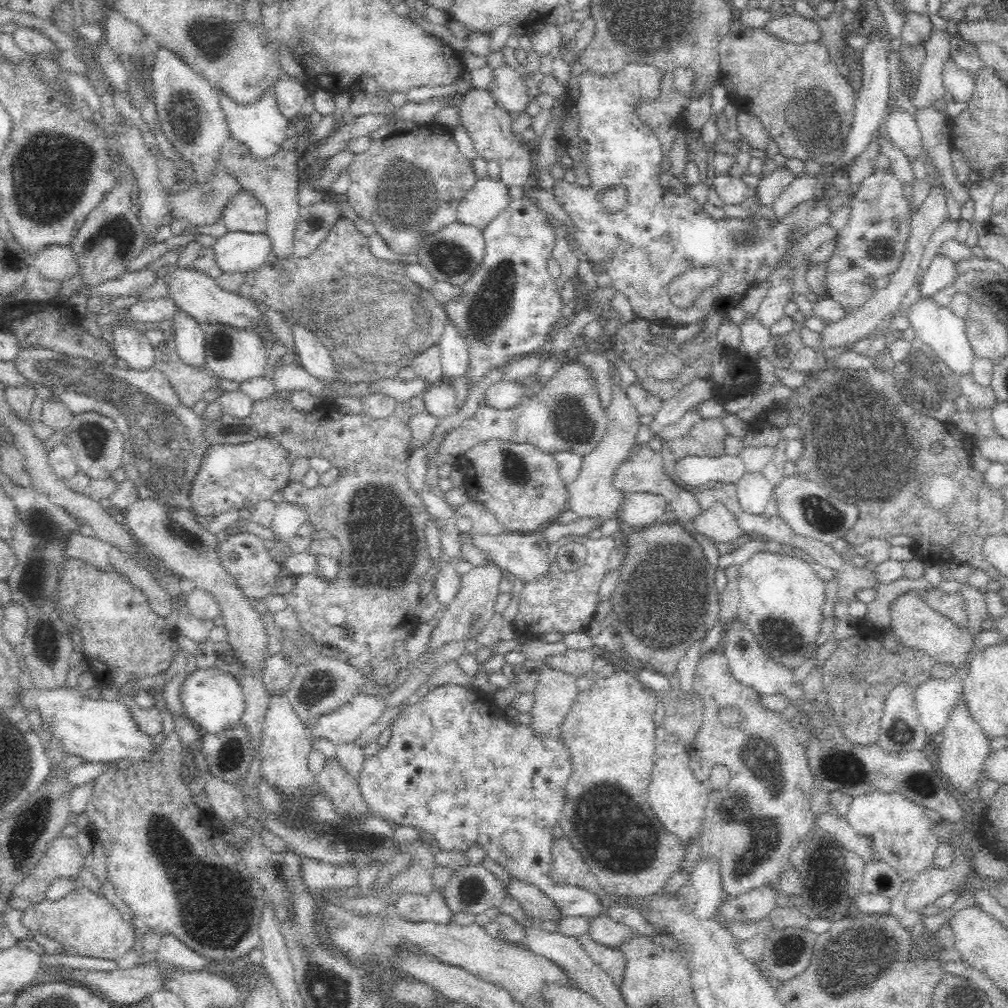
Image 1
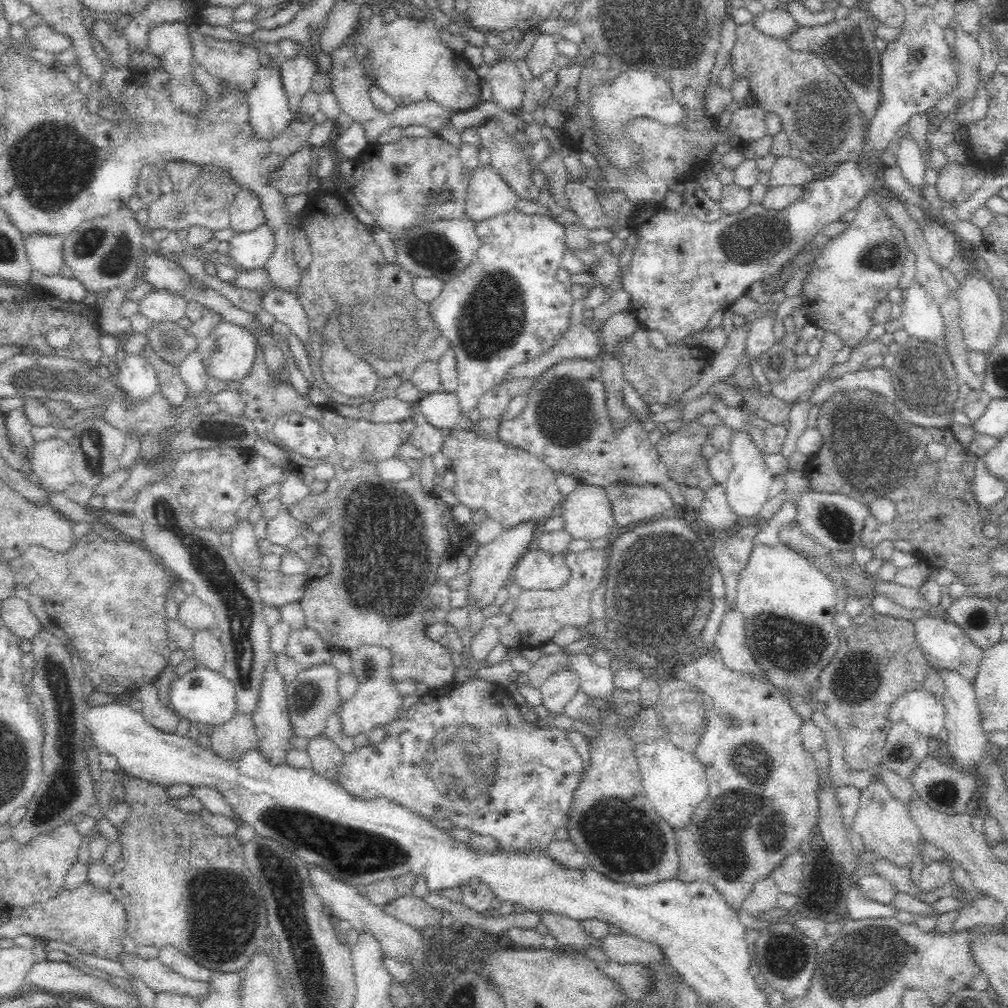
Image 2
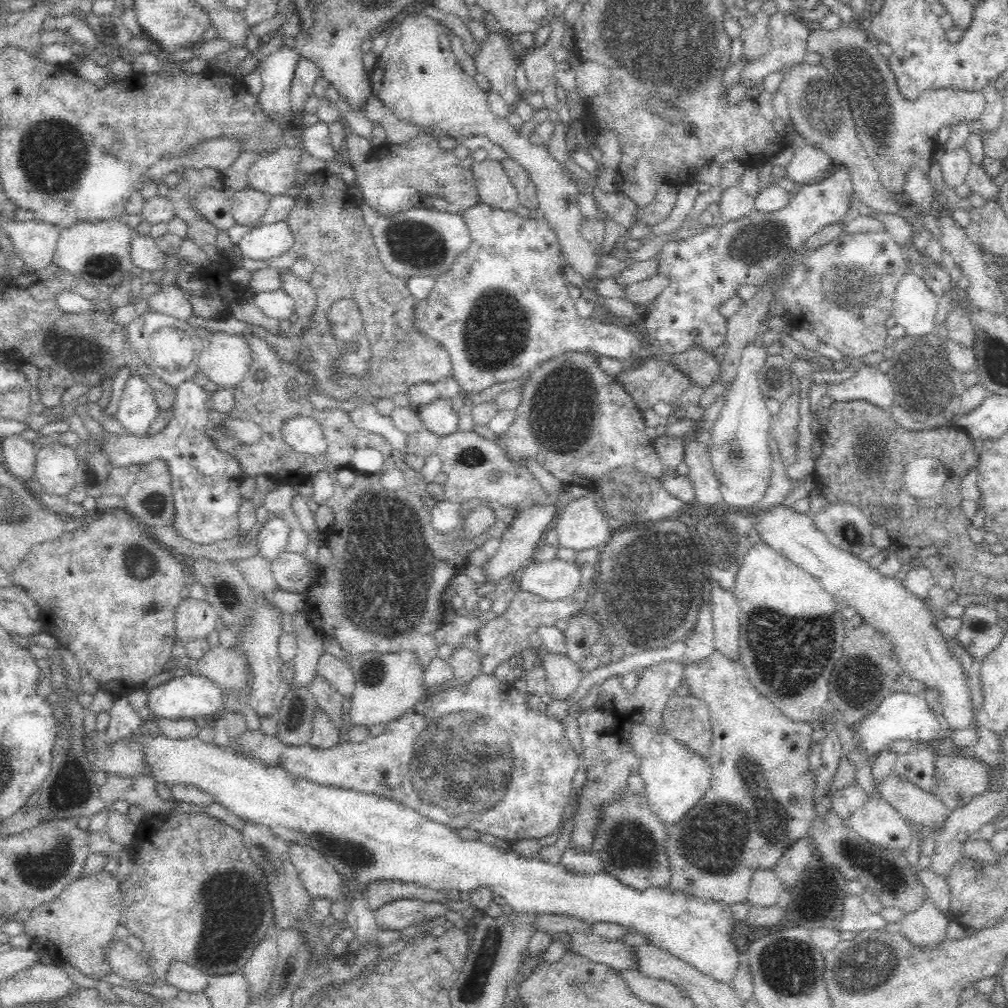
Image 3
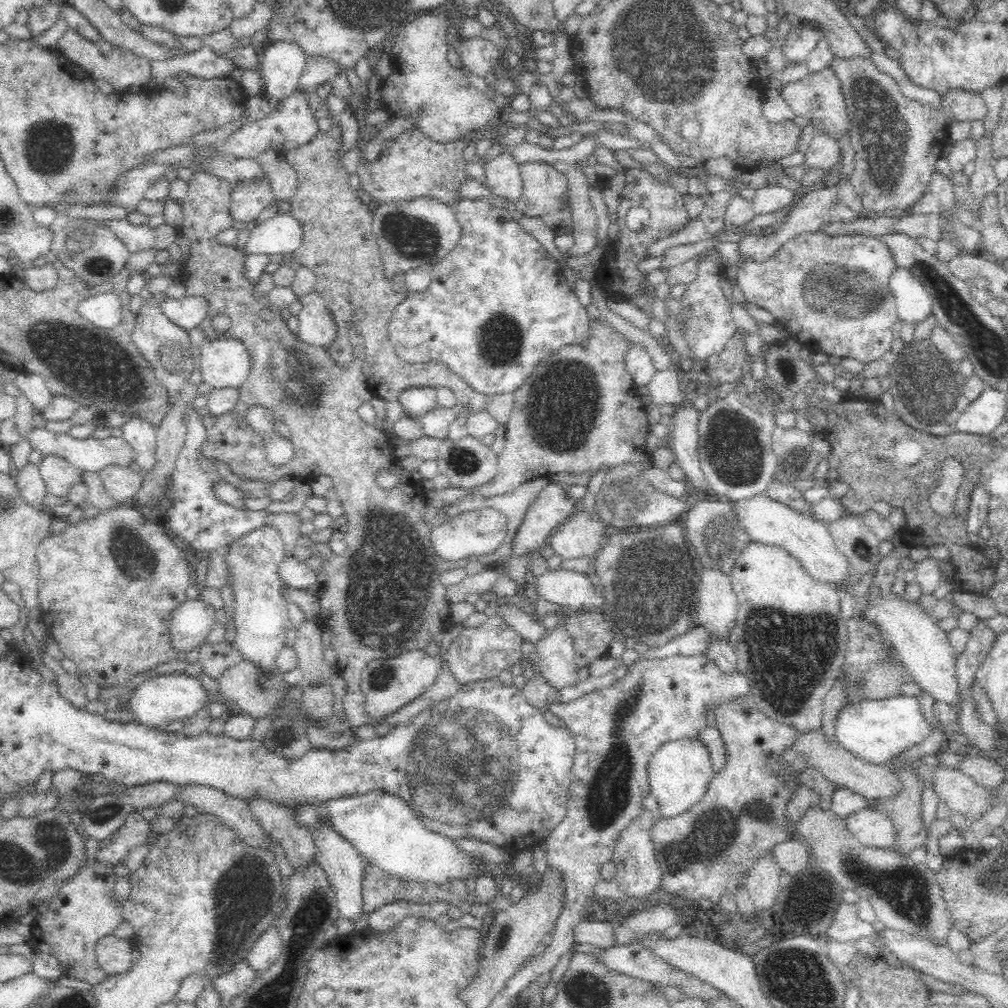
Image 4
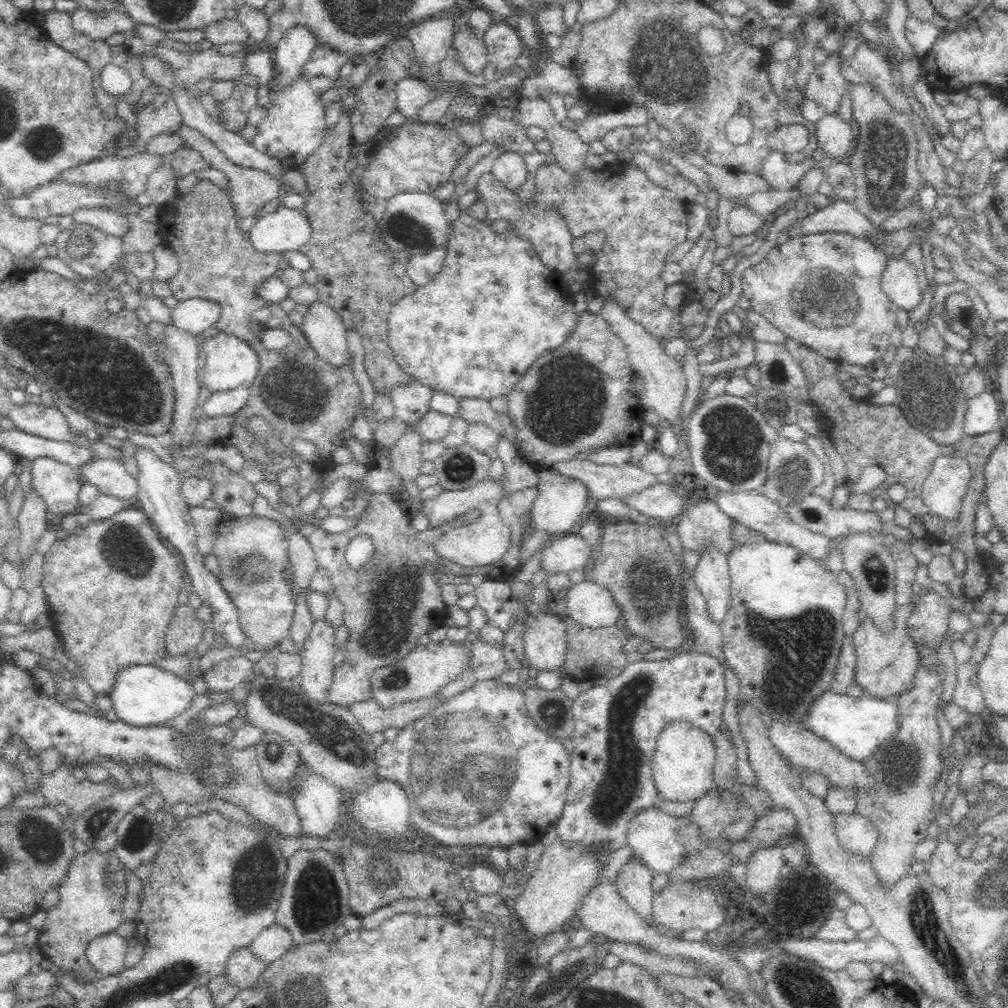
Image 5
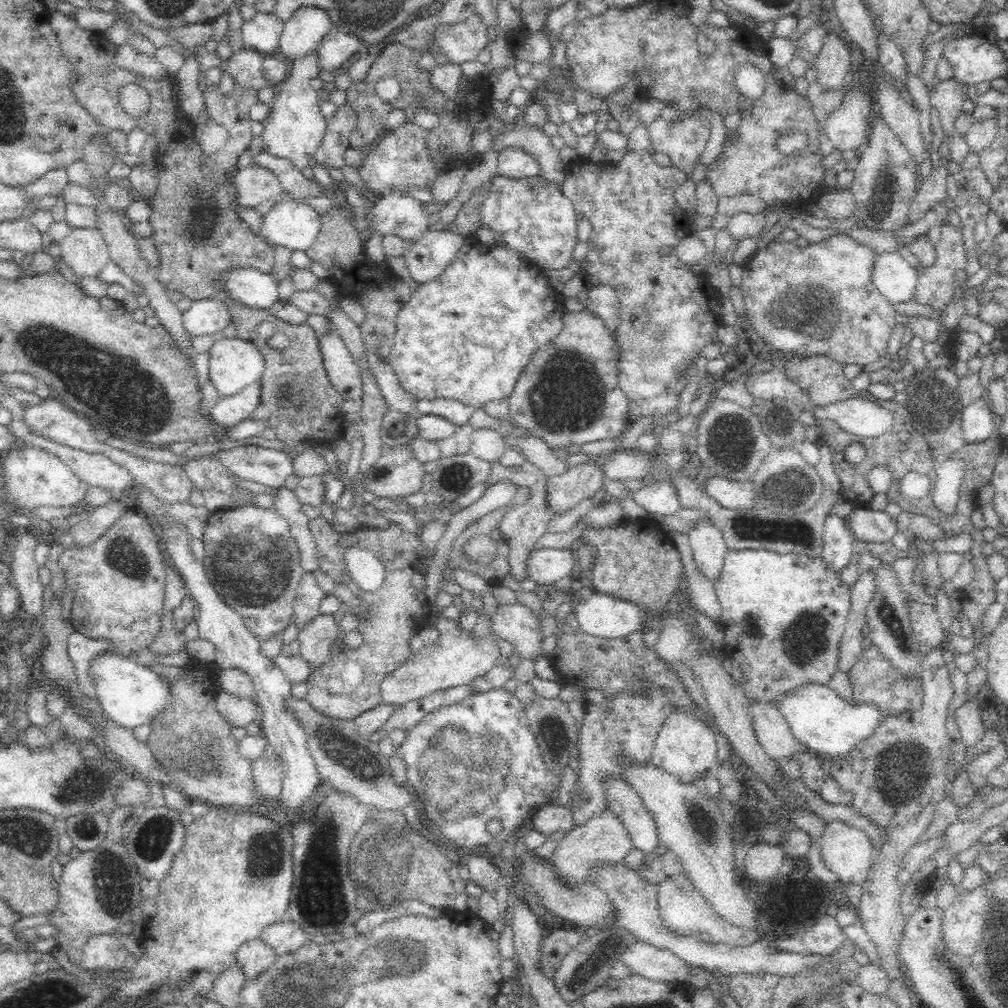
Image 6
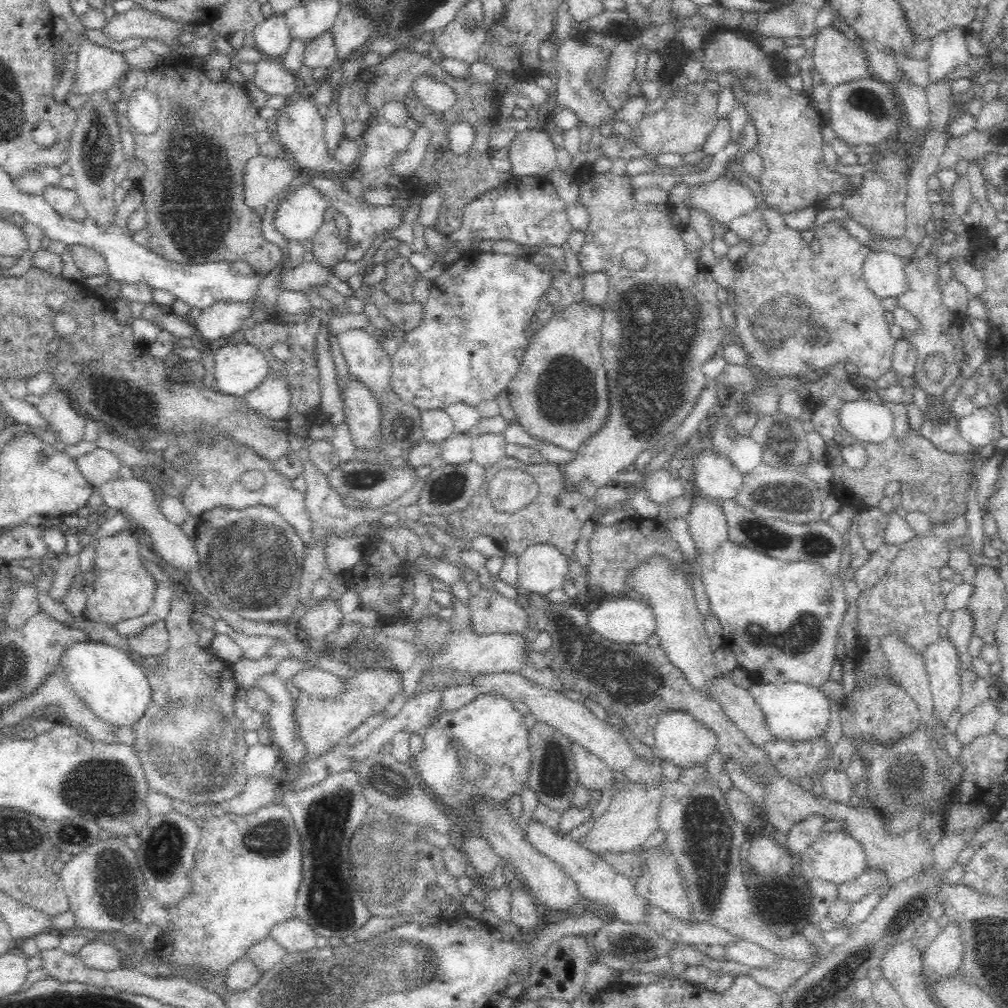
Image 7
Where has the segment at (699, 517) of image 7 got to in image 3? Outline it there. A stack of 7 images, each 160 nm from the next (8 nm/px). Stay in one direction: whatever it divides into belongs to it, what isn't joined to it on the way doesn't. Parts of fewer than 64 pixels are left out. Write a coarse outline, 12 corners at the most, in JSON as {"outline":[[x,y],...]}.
{"outline":[[712,582],[715,651],[741,663],[740,609]]}

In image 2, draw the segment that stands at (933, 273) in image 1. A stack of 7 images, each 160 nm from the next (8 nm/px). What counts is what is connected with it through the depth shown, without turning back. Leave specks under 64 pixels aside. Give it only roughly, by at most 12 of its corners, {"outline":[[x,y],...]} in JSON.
{"outline":[[938,220],[926,221],[923,235],[938,268],[956,256],[952,231]]}

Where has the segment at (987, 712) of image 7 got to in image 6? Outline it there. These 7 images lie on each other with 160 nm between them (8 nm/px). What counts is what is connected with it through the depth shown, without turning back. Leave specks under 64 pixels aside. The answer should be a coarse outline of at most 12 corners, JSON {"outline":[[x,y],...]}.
{"outline":[[979,701],[954,710],[966,748],[985,735]]}

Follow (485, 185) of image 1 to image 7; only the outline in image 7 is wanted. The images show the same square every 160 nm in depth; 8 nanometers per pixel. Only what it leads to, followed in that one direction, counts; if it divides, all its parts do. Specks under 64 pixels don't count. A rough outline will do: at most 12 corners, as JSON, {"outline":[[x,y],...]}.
{"outline":[[542,126],[506,148],[510,175],[547,177],[558,148]]}

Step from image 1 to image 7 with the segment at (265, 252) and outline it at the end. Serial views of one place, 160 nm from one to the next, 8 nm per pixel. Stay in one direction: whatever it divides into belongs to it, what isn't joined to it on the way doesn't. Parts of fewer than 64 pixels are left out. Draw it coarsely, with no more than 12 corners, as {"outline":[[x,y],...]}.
{"outline":[[302,185],[274,213],[284,242],[317,235],[328,207]]}

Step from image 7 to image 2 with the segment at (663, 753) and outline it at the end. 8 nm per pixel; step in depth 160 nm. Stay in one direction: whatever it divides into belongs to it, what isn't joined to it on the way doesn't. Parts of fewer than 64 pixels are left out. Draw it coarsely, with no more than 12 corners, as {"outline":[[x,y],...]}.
{"outline":[[656,708],[632,736],[646,800],[681,831],[708,796],[694,753],[672,746]]}

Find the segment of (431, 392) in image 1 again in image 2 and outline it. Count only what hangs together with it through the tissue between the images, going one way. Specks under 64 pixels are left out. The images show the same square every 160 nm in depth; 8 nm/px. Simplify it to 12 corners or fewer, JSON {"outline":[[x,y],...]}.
{"outline":[[455,393],[422,396],[421,418],[441,431],[466,422]]}

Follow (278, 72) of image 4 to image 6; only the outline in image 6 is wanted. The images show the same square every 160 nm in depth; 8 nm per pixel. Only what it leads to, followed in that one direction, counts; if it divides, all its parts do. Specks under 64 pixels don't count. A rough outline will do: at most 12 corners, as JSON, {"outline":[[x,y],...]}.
{"outline":[[319,8],[284,23],[278,50],[292,65],[314,52],[331,28]]}

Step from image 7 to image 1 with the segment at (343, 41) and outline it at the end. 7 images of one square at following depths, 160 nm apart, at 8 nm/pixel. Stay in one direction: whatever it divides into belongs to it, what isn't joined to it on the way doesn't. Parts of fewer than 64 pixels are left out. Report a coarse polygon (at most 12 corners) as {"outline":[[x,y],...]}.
{"outline":[[278,76],[274,86],[278,110],[295,121],[308,83]]}

